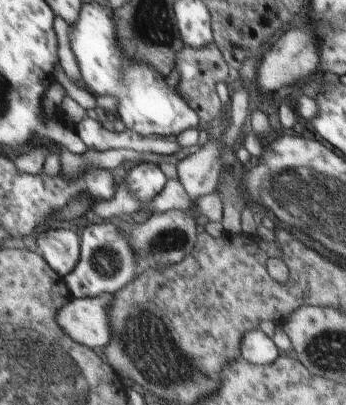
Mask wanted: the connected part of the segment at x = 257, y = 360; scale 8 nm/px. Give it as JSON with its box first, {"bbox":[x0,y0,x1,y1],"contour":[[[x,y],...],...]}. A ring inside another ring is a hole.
{"bbox":[242,328,279,365],"contour":[[[260,328],[247,331],[242,341],[242,354],[249,363],[267,365],[273,363],[279,355],[279,348],[273,339],[267,336]]]}

